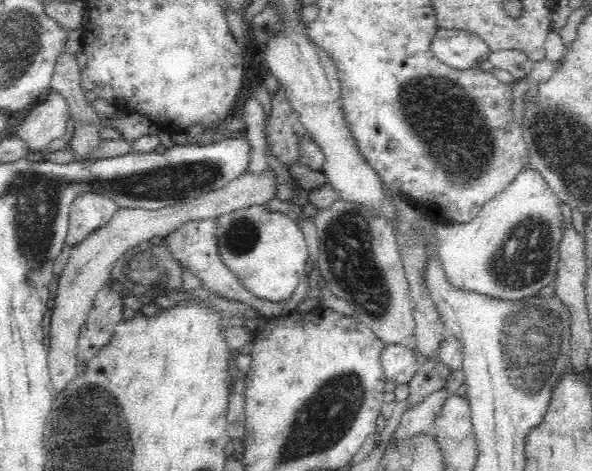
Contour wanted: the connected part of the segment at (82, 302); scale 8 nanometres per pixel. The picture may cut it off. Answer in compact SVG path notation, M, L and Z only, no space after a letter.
M271 168L261 173L245 172L223 188L205 192L193 200L187 200L187 202L157 208L157 210L120 208L105 226L92 232L76 247L73 247L59 278L55 306L51 308L50 347L47 348L47 360L55 392L61 392L80 371L77 362L77 342L80 328L89 315L97 290L112 280L110 272L113 263L118 258L141 242L150 241L153 236L166 237L170 232L180 229L183 224L189 221L215 219L221 214L245 208L251 204L265 204L275 198L276 192L277 178Z

